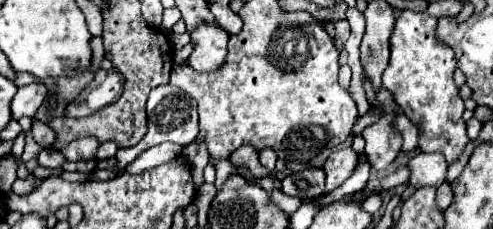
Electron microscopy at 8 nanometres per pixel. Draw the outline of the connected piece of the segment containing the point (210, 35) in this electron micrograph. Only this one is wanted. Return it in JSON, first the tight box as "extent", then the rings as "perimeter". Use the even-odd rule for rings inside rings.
{"extent":[188,25,228,73],"perimeter":[[[202,25],[192,33],[192,43],[196,43],[192,55],[188,57],[188,65],[200,73],[212,73],[224,65],[228,33],[218,27]]]}

